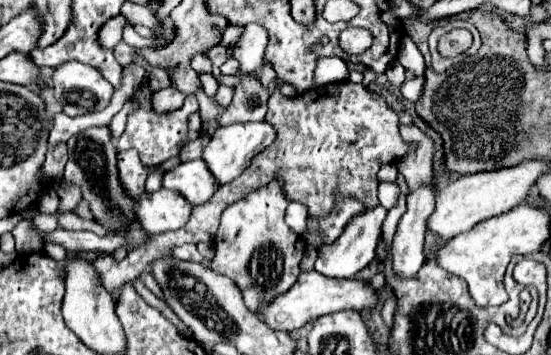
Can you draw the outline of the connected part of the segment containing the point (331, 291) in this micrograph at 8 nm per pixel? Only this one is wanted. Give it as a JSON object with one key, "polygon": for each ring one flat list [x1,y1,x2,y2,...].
{"polygon":[[315,270,301,272,295,286,287,290,285,294,275,296,273,300,261,300,259,304,259,316,271,330,283,330,293,332,301,328,303,324,317,320,319,316,333,314,339,310,371,310,377,304,377,294,361,280,335,280,327,278,323,274,317,274]]}

